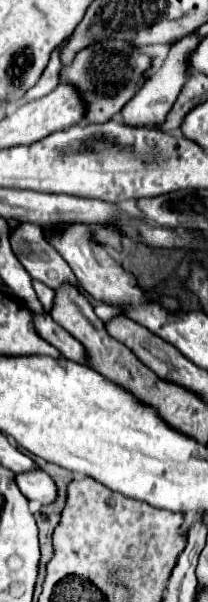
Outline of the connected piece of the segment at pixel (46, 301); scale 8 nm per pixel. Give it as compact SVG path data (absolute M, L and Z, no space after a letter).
M32 281L32 285L34 285L34 291L36 291L36 295L38 295L44 311L50 313L50 311L52 311L52 305L54 305L54 291L48 289L48 287L46 287L44 283L40 283L40 281Z

